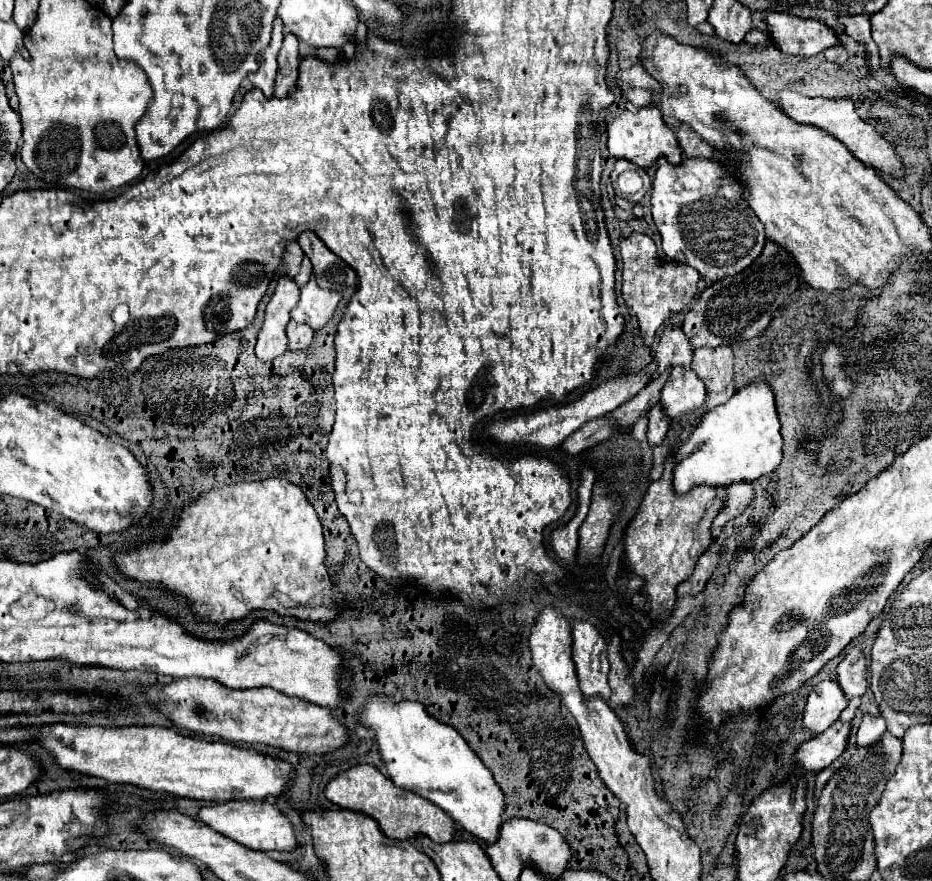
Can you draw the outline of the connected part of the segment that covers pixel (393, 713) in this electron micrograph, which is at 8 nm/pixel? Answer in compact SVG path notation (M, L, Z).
M377 695L361 709L359 719L365 727L371 727L377 735L383 763L401 789L413 791L431 803L439 805L461 831L473 835L487 845L493 845L499 837L505 813L505 795L495 783L493 773L479 761L465 739L445 723L439 723L427 715L425 707L417 701L395 703L389 697Z

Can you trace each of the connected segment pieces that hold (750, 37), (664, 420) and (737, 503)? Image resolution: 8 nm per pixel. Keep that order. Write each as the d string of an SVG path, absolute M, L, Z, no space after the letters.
M751 29L747 35L745 35L745 43L749 45L771 45L767 33L759 31L759 29Z
M657 403L651 411L649 411L649 431L647 431L647 439L649 445L661 445L665 433L669 429L669 417L665 417L665 411L661 409L661 405Z
M737 481L737 483L731 483L729 487L727 487L727 495L729 495L729 499L725 501L725 507L723 507L723 511L715 517L715 521L713 521L713 531L717 533L727 521L731 521L731 519L735 519L737 515L741 515L749 505L751 505L751 501L753 501L753 497L755 497L755 489L753 489L753 485L749 483L749 481Z

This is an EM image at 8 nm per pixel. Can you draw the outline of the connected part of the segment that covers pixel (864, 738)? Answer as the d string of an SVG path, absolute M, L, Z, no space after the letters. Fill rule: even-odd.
M863 715L863 721L857 731L857 745L859 747L869 747L879 741L879 737L885 733L885 721L881 717L873 715Z

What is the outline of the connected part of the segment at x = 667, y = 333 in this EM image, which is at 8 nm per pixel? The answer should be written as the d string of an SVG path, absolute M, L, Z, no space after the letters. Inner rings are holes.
M667 327L655 347L655 361L659 367L653 373L653 379L665 373L665 369L669 367L689 369L691 359L693 359L693 347L689 343L689 337L685 337L681 327Z

